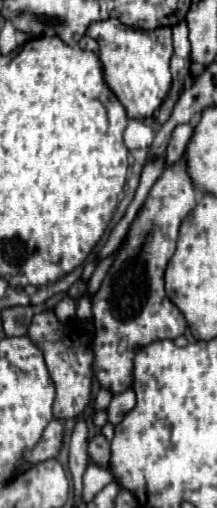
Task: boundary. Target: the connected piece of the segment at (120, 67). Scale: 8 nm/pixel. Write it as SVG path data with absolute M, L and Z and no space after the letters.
M100 20L92 22L86 30L90 38L100 44L100 60L104 66L104 78L116 98L128 112L128 118L150 118L162 106L170 92L172 72L172 30L156 28L156 30L136 30L136 28L118 28L124 26L120 20Z

